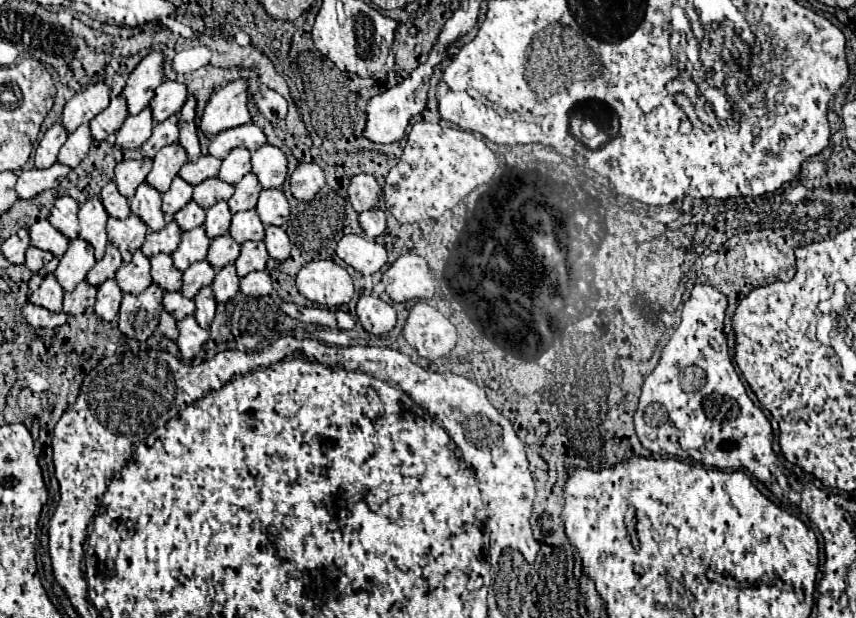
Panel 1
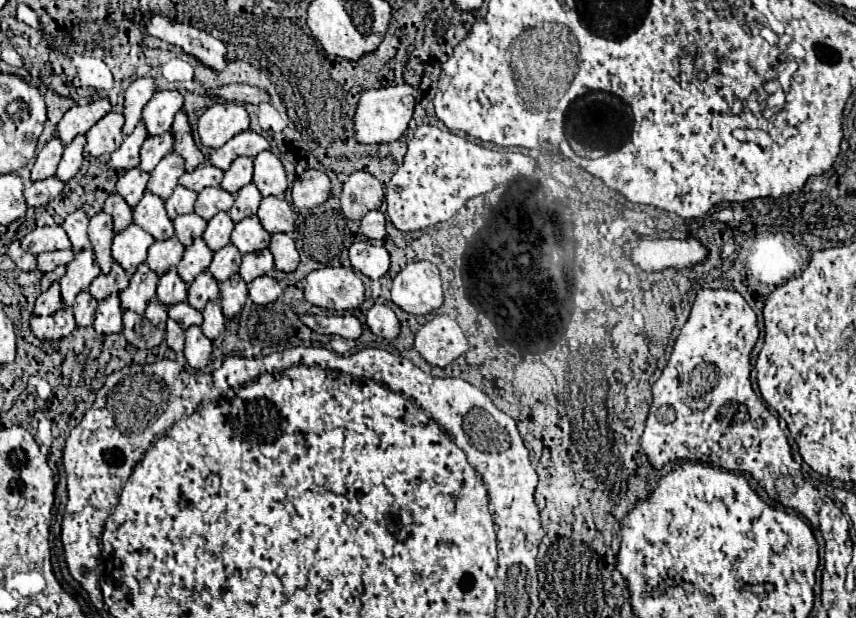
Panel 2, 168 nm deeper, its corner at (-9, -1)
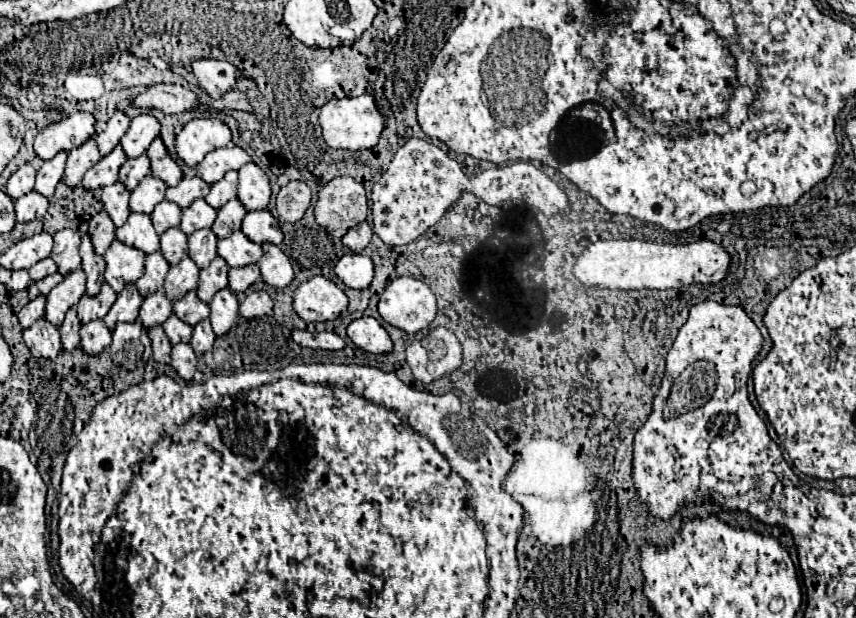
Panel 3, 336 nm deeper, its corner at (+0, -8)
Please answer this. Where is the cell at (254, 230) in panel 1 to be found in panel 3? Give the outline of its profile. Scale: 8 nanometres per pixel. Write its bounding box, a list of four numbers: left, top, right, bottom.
[217,231,261,267]

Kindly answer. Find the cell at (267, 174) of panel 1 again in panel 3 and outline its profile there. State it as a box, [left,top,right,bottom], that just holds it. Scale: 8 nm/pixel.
[237,161,271,211]

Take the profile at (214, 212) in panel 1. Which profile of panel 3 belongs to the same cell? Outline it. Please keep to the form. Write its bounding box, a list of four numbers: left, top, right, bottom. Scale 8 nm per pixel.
[189,229,217,269]

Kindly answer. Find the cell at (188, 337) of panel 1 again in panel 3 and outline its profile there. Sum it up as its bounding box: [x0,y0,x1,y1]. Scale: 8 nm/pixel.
[171,343,197,381]

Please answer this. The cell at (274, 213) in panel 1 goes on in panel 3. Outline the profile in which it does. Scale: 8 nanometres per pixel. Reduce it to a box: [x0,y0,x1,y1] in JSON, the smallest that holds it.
[241,211,283,245]

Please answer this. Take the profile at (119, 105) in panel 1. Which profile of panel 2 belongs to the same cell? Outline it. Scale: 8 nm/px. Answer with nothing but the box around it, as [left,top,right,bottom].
[84,112,124,158]

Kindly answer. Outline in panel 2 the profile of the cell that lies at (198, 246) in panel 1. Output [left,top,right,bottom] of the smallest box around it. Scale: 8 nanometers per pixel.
[176,238,214,284]

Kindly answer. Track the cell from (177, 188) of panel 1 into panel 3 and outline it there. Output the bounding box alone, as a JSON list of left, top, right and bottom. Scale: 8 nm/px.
[151,201,181,235]

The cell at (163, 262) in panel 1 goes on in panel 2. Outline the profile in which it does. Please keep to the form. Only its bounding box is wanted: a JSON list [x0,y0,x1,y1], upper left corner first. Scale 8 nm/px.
[156,270,188,306]

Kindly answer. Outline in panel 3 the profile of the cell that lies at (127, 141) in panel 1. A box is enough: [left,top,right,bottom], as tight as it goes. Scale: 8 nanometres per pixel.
[83,145,127,189]

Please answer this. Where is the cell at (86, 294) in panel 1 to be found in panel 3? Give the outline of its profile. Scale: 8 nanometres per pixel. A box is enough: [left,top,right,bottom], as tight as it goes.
[59,307,81,351]

